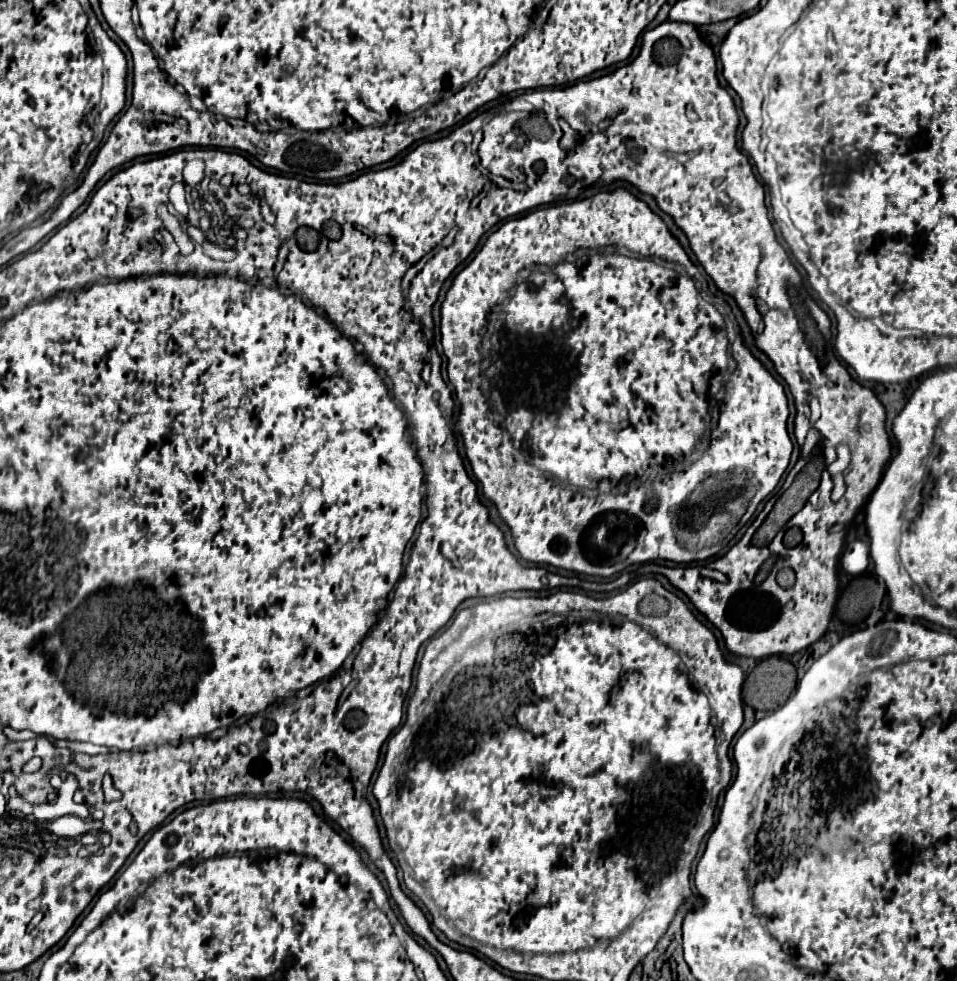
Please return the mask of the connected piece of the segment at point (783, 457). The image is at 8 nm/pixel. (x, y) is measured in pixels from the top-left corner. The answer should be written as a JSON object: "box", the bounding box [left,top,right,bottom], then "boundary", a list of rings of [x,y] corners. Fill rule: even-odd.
{"box":[440,188,792,578],"boundary":[[[616,188],[616,190],[612,190],[612,192],[600,192],[600,194],[596,194],[596,196],[592,196],[592,198],[584,198],[584,200],[572,200],[572,202],[562,202],[562,204],[556,204],[556,206],[548,206],[548,208],[538,208],[538,210],[534,210],[534,212],[530,212],[530,214],[524,214],[524,216],[520,216],[520,218],[510,218],[510,220],[508,220],[508,222],[504,222],[504,224],[502,224],[502,226],[500,226],[500,228],[498,228],[498,230],[496,230],[496,232],[492,232],[492,234],[490,234],[490,236],[488,236],[488,238],[486,238],[486,242],[484,242],[484,246],[482,246],[482,248],[480,248],[480,252],[478,252],[478,254],[476,254],[476,256],[474,256],[474,260],[472,260],[472,262],[470,262],[470,264],[468,264],[468,266],[466,266],[466,268],[464,268],[464,270],[462,270],[462,272],[460,272],[460,274],[456,274],[456,278],[454,278],[454,280],[452,280],[452,286],[450,286],[450,288],[448,288],[448,292],[446,292],[446,298],[444,298],[444,302],[442,302],[442,308],[440,308],[440,332],[442,332],[442,346],[444,346],[444,356],[446,356],[446,360],[448,360],[448,380],[450,380],[450,384],[452,384],[452,386],[454,386],[454,390],[456,390],[456,396],[458,396],[458,400],[460,400],[460,414],[458,414],[458,422],[456,422],[456,428],[458,428],[458,430],[460,430],[460,434],[462,434],[462,438],[464,438],[464,448],[466,448],[466,456],[468,456],[468,460],[470,460],[470,466],[472,466],[472,470],[474,470],[474,476],[476,476],[476,478],[478,478],[478,482],[480,482],[480,484],[482,484],[482,494],[484,494],[484,498],[488,498],[488,500],[490,500],[490,502],[492,502],[492,504],[494,504],[494,506],[496,506],[496,510],[498,510],[498,516],[500,516],[500,518],[502,518],[502,522],[504,522],[504,524],[508,524],[508,528],[510,528],[510,532],[512,532],[512,540],[514,540],[514,546],[516,546],[516,550],[518,550],[518,554],[520,554],[520,558],[524,558],[524,560],[528,560],[528,562],[534,562],[534,564],[550,564],[550,566],[556,566],[556,568],[564,568],[564,570],[574,570],[574,572],[580,572],[580,574],[588,574],[588,576],[602,576],[602,578],[610,578],[610,576],[614,576],[614,574],[618,574],[618,572],[622,572],[622,570],[624,570],[624,568],[626,568],[626,566],[630,566],[630,564],[636,564],[636,562],[648,562],[648,560],[672,560],[672,562],[680,562],[680,564],[688,564],[688,562],[700,562],[700,560],[708,560],[708,558],[712,558],[712,556],[716,556],[716,554],[718,554],[718,552],[720,552],[720,550],[722,550],[722,548],[726,548],[726,546],[728,546],[728,544],[730,544],[730,540],[732,540],[732,538],[734,538],[734,536],[736,536],[736,532],[738,532],[738,530],[740,530],[740,528],[742,528],[742,526],[744,526],[744,524],[746,524],[746,522],[748,522],[748,520],[750,520],[750,518],[752,518],[752,514],[754,514],[754,510],[744,510],[744,512],[732,512],[732,516],[730,516],[730,524],[724,524],[724,532],[730,532],[730,534],[728,534],[728,536],[724,536],[724,538],[716,538],[716,540],[706,540],[706,542],[704,542],[704,540],[702,540],[702,548],[700,548],[700,550],[688,550],[688,548],[686,548],[686,546],[682,546],[682,544],[680,544],[680,540],[678,540],[678,538],[676,538],[676,528],[674,528],[674,508],[676,508],[676,504],[680,504],[680,502],[682,502],[682,500],[684,500],[684,498],[686,498],[686,496],[688,496],[688,492],[692,492],[692,490],[696,490],[696,488],[699,488],[699,487],[698,487],[698,484],[706,484],[706,480],[708,480],[708,476],[712,476],[712,473],[714,473],[714,471],[715,471],[715,470],[726,470],[726,472],[728,472],[728,470],[730,470],[730,468],[746,468],[746,472],[752,472],[752,476],[756,476],[756,480],[758,480],[758,484],[760,484],[760,502],[762,502],[762,500],[764,500],[764,498],[766,498],[766,496],[768,496],[768,494],[770,494],[770,492],[772,492],[772,490],[774,490],[774,488],[776,488],[776,486],[778,486],[778,482],[780,482],[780,478],[782,478],[782,474],[784,474],[784,470],[786,470],[786,466],[788,466],[788,462],[790,462],[790,454],[792,454],[792,440],[790,440],[790,436],[788,436],[788,428],[786,428],[786,420],[788,420],[788,400],[786,400],[786,392],[784,392],[784,386],[782,386],[782,384],[780,384],[780,382],[778,382],[778,380],[776,380],[776,378],[774,378],[774,376],[772,376],[772,374],[770,374],[770,372],[768,372],[768,368],[766,368],[766,366],[764,366],[764,364],[762,364],[762,362],[760,362],[760,360],[758,360],[758,358],[756,358],[756,356],[754,356],[754,354],[752,354],[752,352],[750,352],[750,350],[748,350],[748,348],[747,348],[747,347],[746,347],[746,346],[745,346],[745,344],[744,344],[744,340],[743,340],[743,338],[742,338],[742,337],[741,337],[741,336],[739,336],[739,334],[740,334],[740,331],[739,331],[739,327],[738,327],[738,325],[737,325],[737,323],[736,323],[736,321],[735,321],[735,319],[733,319],[733,318],[731,318],[731,308],[730,308],[730,307],[729,307],[729,306],[727,306],[727,305],[728,305],[728,304],[727,304],[727,303],[726,303],[726,302],[725,302],[725,301],[724,301],[724,302],[723,302],[723,303],[721,303],[721,302],[718,302],[718,303],[717,303],[717,304],[716,304],[716,306],[714,306],[714,304],[710,304],[710,302],[706,302],[706,300],[704,300],[704,298],[702,298],[702,296],[700,296],[700,292],[698,292],[698,282],[696,282],[696,284],[694,284],[694,280],[692,280],[692,278],[690,278],[690,276],[688,276],[688,274],[682,274],[682,272],[678,272],[678,270],[674,270],[674,268],[668,268],[668,266],[664,266],[664,264],[660,264],[660,262],[656,262],[656,260],[654,260],[654,258],[660,258],[660,260],[668,260],[668,262],[678,262],[678,264],[686,264],[686,266],[694,266],[694,264],[692,264],[692,262],[690,262],[690,258],[688,258],[688,254],[686,254],[686,252],[684,252],[684,248],[682,248],[682,244],[680,244],[680,242],[678,242],[678,240],[676,240],[676,236],[674,236],[674,234],[672,234],[672,232],[670,232],[670,228],[668,228],[668,226],[666,226],[666,224],[664,224],[664,220],[662,220],[662,218],[660,218],[660,216],[658,216],[658,214],[654,214],[654,212],[652,212],[652,210],[650,210],[650,206],[648,206],[648,204],[646,204],[646,202],[644,202],[644,200],[640,200],[640,198],[636,198],[636,196],[634,196],[634,194],[632,194],[632,192],[628,192],[628,190],[626,190],[626,188]],[[620,244],[624,244],[624,246],[628,246],[628,248],[630,248],[630,250],[634,250],[634,252],[640,252],[640,254],[642,254],[642,256],[650,256],[650,258],[630,258],[630,256],[624,256],[624,254],[620,254],[620,252],[610,252],[610,254],[604,254],[604,252],[590,252],[590,254],[584,254],[584,256],[582,256],[582,258],[578,258],[578,260],[572,260],[572,262],[570,262],[570,260],[566,260],[566,262],[564,262],[564,258],[566,258],[566,254],[570,254],[570,252],[574,252],[574,250],[576,250],[576,248],[602,248],[602,246],[620,246]],[[534,264],[548,264],[548,266],[552,266],[552,268],[548,268],[548,266],[546,266],[546,268],[534,268],[534,270],[532,270],[532,272],[530,272],[530,276],[528,276],[528,280],[524,280],[524,282],[520,282],[520,284],[516,284],[516,286],[514,286],[514,282],[516,282],[516,272],[518,272],[518,270],[520,270],[520,268],[524,268],[524,266],[534,266]],[[499,304],[500,304],[500,306],[502,306],[502,310],[500,310],[500,314],[498,314],[498,316],[496,316],[496,320],[494,320],[494,322],[492,322],[492,328],[494,328],[494,332],[492,332],[492,336],[490,336],[490,346],[492,346],[492,348],[490,348],[490,364],[488,364],[488,368],[486,368],[486,372],[484,372],[484,380],[482,380],[482,377],[481,377],[481,369],[480,369],[480,364],[481,364],[481,362],[482,362],[482,361],[483,361],[483,360],[484,360],[484,359],[485,359],[485,356],[484,356],[484,355],[483,355],[483,354],[482,354],[482,353],[481,353],[481,350],[480,350],[480,349],[481,349],[481,343],[482,343],[482,340],[483,340],[483,336],[484,336],[484,335],[485,335],[485,334],[486,334],[486,332],[487,332],[487,327],[488,327],[488,319],[489,319],[489,314],[490,314],[490,313],[491,313],[491,311],[492,311],[492,308],[493,308],[493,307],[494,307],[494,306],[495,306],[495,305],[499,305]],[[730,354],[731,354],[731,355],[732,355],[732,357],[734,357],[734,358],[736,358],[736,362],[738,362],[738,370],[736,370],[736,372],[734,372],[734,374],[732,374],[732,376],[728,376],[728,380],[726,380],[726,396],[724,396],[724,404],[722,404],[722,408],[720,408],[720,422],[718,422],[718,428],[714,428],[714,430],[712,430],[712,432],[708,432],[708,430],[710,430],[710,422],[716,422],[716,421],[718,421],[718,418],[719,418],[719,412],[718,412],[718,410],[715,410],[715,411],[713,411],[713,412],[712,412],[712,410],[714,410],[714,408],[716,408],[716,406],[718,406],[718,400],[716,400],[716,394],[718,394],[718,392],[720,392],[720,390],[722,390],[722,388],[724,388],[724,376],[726,376],[726,374],[728,374],[728,362],[730,362]],[[491,408],[492,408],[492,412],[494,412],[494,414],[496,414],[496,418],[498,418],[498,420],[500,420],[500,423],[496,423],[496,422],[494,422],[494,420],[492,420],[492,418],[490,418],[490,415],[489,415],[489,412],[490,412],[490,411],[491,411]],[[504,432],[506,432],[506,434],[508,434],[508,436],[510,436],[510,440],[512,440],[512,446],[514,446],[514,450],[516,450],[516,454],[518,454],[518,456],[516,456],[516,458],[512,458],[512,452],[504,452],[504,440],[503,440],[503,436],[504,436]],[[590,488],[594,488],[594,490],[596,490],[596,492],[598,492],[598,494],[600,494],[600,496],[584,496],[584,494],[582,494],[582,490],[590,490]]]}

